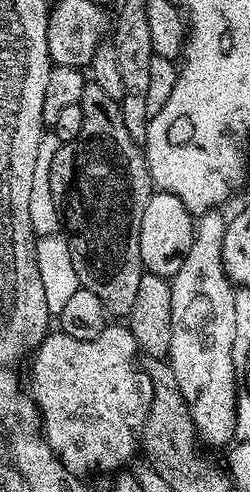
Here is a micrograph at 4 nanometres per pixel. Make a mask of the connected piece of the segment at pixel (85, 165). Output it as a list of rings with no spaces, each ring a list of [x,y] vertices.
[[[86,83],[83,94],[81,95],[81,109],[83,110],[83,130],[79,130],[79,135],[71,142],[62,144],[61,148],[55,154],[51,162],[51,194],[55,198],[58,210],[61,211],[61,223],[63,225],[64,235],[69,238],[69,249],[71,250],[71,263],[75,266],[75,274],[79,278],[82,288],[91,290],[91,294],[99,297],[99,302],[103,302],[106,313],[110,317],[121,316],[128,317],[131,306],[135,306],[135,293],[139,291],[139,278],[143,275],[141,266],[141,255],[139,254],[139,226],[143,222],[143,206],[147,206],[147,198],[153,195],[155,185],[153,179],[149,176],[149,167],[145,165],[145,158],[138,141],[127,134],[127,126],[123,126],[123,114],[121,105],[118,101],[111,99],[95,83]]]

